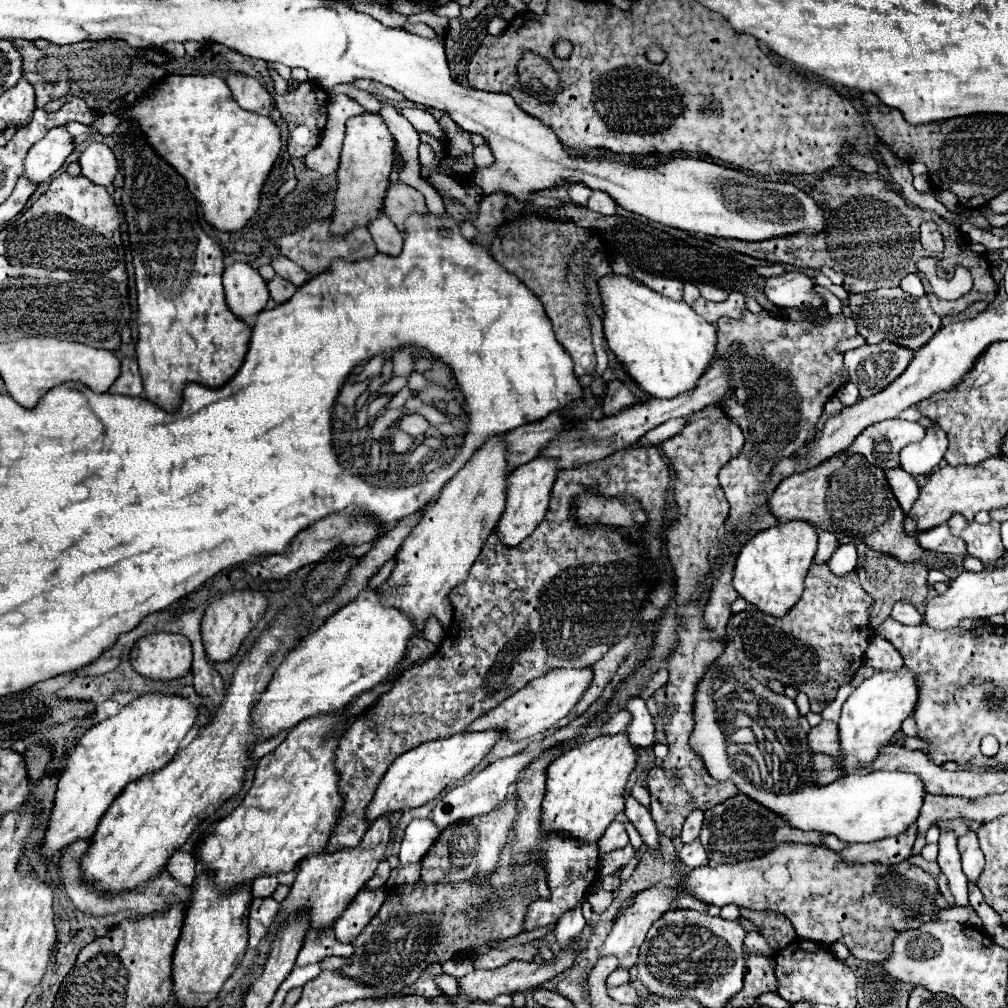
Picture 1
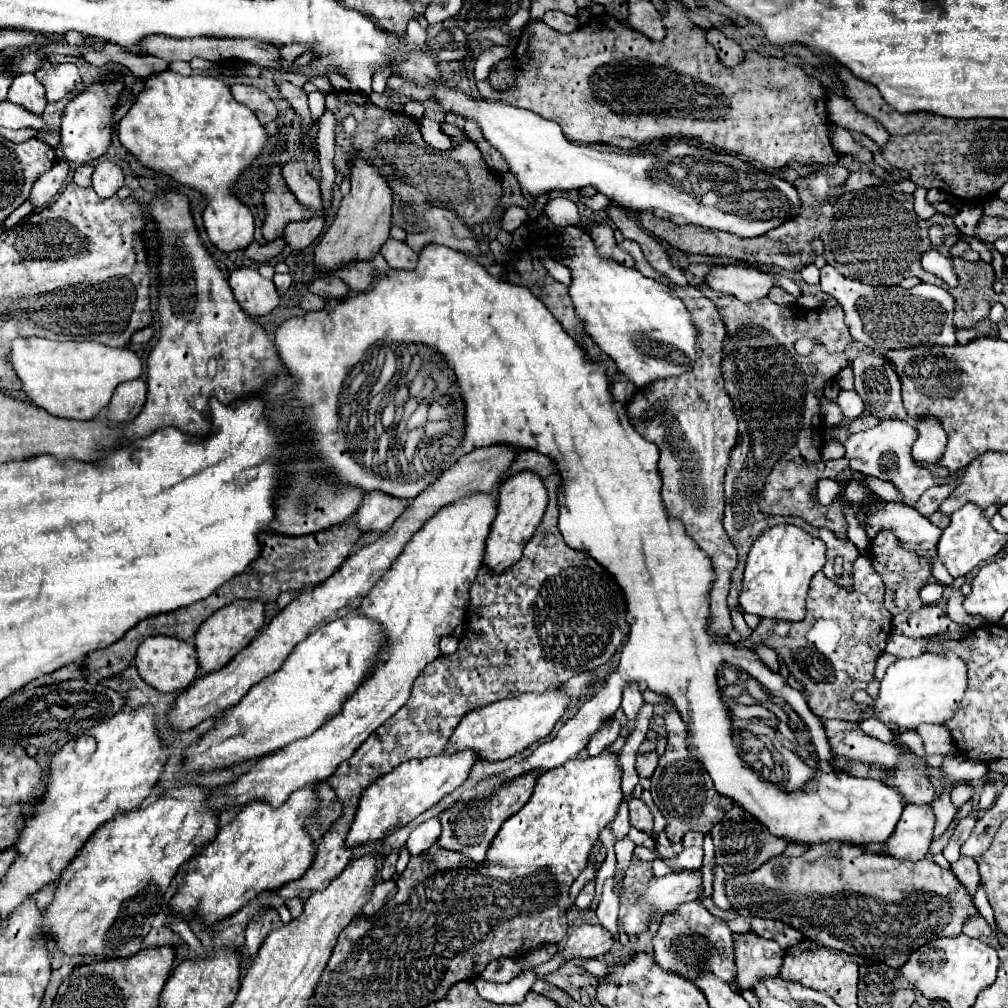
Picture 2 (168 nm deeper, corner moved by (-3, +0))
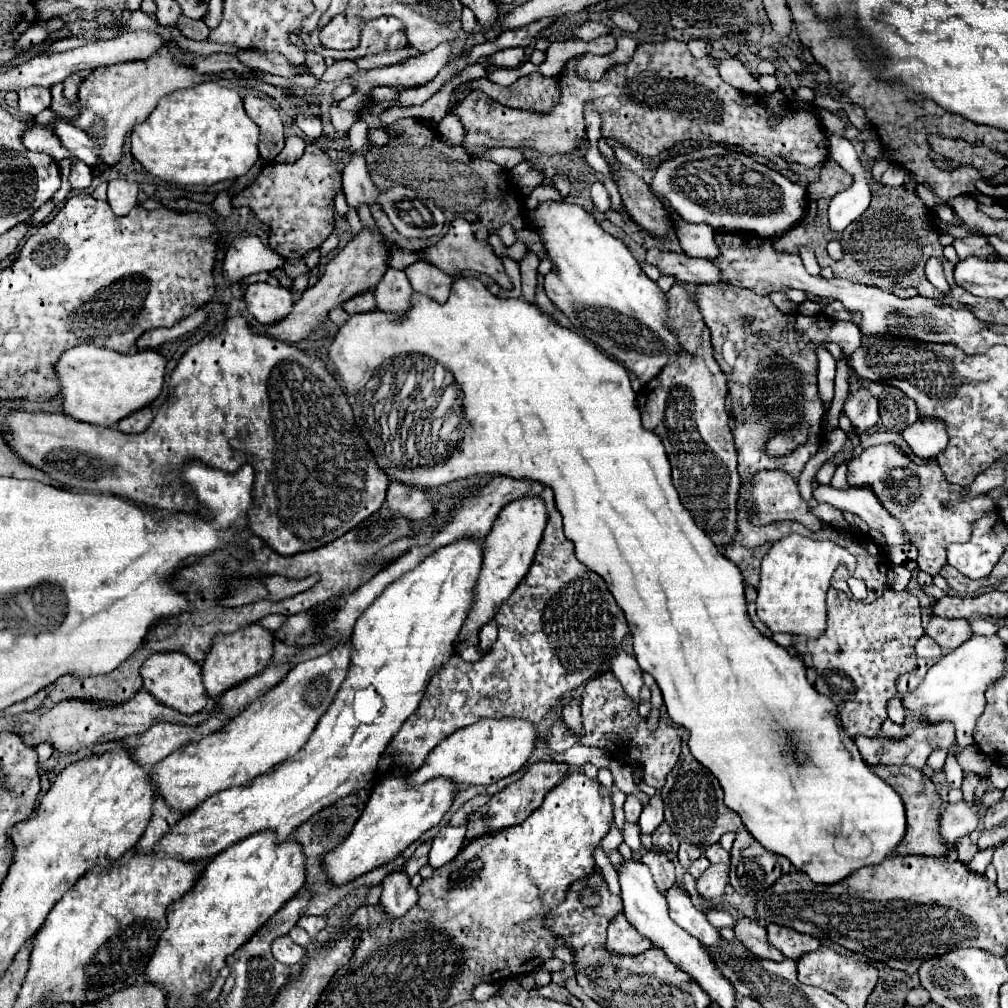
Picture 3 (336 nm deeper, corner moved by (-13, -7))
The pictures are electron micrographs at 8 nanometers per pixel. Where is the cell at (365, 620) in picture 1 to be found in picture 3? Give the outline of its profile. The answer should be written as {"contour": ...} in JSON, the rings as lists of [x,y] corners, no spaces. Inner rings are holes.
{"contour":[[[338,643],[324,655],[298,663],[276,687],[260,695],[240,715],[236,715],[220,731],[204,737],[198,743],[176,749],[158,765],[150,777],[156,781],[156,791],[174,809],[194,809],[210,795],[234,785],[244,785],[266,773],[274,765],[296,755],[310,739],[316,723],[328,711],[340,685],[348,675],[352,661],[352,643]]]}

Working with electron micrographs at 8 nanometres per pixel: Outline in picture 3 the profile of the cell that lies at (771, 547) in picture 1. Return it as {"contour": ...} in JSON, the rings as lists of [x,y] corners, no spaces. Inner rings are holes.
{"contour":[[[788,535],[776,541],[762,559],[756,613],[772,633],[796,633],[818,637],[826,629],[826,591],[834,571],[842,565],[846,551],[832,541],[816,541],[802,535]]]}

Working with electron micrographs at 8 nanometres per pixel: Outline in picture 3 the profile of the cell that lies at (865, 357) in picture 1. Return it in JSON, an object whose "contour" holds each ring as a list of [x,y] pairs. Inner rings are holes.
{"contour":[[[862,381],[862,387],[878,399],[880,403],[880,421],[886,429],[898,431],[904,427],[910,427],[918,421],[916,405],[910,397],[906,397],[900,389],[888,387],[886,383],[870,383]]]}

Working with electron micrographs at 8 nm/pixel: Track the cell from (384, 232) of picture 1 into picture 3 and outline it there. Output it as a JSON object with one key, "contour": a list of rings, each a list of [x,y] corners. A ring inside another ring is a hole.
{"contour":[[[416,261],[416,263],[408,265],[404,269],[404,273],[408,275],[414,291],[424,293],[424,295],[436,299],[438,303],[444,303],[448,299],[452,277],[448,273],[440,271],[438,267],[430,265],[426,261]]]}

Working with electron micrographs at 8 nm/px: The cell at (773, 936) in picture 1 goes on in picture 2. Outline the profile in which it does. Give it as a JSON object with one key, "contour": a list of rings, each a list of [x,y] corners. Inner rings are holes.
{"contour":[[[752,918],[752,932],[766,940],[778,942],[784,950],[792,948],[804,938],[802,932],[790,928],[788,924],[782,924],[778,920],[766,920],[766,918]]]}

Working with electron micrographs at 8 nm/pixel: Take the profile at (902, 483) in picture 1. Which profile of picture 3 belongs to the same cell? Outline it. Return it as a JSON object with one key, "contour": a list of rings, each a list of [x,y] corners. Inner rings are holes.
{"contour":[[[842,463],[842,465],[836,469],[836,473],[834,473],[834,477],[832,477],[832,485],[834,485],[836,489],[848,487],[848,481],[846,481],[847,471],[846,463]]]}

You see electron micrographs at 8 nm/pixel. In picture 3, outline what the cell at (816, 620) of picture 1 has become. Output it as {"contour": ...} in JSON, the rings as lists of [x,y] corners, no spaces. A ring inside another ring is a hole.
{"contour":[[[890,585],[884,587],[884,593],[874,599],[870,605],[864,605],[860,601],[850,599],[846,593],[830,587],[828,589],[828,627],[826,631],[816,637],[792,637],[792,647],[796,655],[804,661],[806,667],[812,667],[816,671],[816,681],[814,687],[818,693],[830,697],[840,713],[842,727],[848,737],[864,735],[864,737],[876,737],[880,731],[880,725],[888,719],[886,715],[886,701],[896,695],[896,679],[914,669],[916,665],[916,653],[914,653],[914,643],[924,635],[922,623],[920,623],[920,605],[914,595],[908,591],[896,591]]]}

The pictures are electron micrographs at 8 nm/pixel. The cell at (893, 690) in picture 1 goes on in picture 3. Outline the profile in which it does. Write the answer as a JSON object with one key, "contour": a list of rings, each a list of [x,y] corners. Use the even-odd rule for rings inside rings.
{"contour":[[[994,635],[994,637],[970,637],[966,643],[944,655],[936,665],[932,665],[920,685],[902,697],[902,705],[916,715],[920,723],[938,725],[938,723],[952,723],[956,729],[956,741],[960,747],[972,745],[972,733],[976,719],[984,711],[984,691],[988,685],[992,685],[1004,669],[1004,653],[1006,643]]]}

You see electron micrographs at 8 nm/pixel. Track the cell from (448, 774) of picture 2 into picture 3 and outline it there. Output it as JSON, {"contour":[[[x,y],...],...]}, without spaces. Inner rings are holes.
{"contour":[[[396,777],[378,781],[376,787],[372,789],[372,795],[356,827],[352,829],[344,845],[336,847],[336,851],[330,851],[324,857],[328,879],[336,885],[342,885],[392,861],[412,841],[420,839],[422,833],[426,833],[428,829],[440,823],[444,813],[454,803],[456,789],[458,785],[452,783],[452,779],[442,779],[442,777],[430,779],[422,785],[410,785],[406,783],[406,779],[396,779]]]}

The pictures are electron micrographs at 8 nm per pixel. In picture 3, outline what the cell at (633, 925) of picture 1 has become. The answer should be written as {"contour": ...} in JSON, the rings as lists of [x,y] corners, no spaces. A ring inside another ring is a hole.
{"contour":[[[724,863],[710,865],[696,881],[698,897],[704,901],[712,901],[712,899],[720,897],[724,893],[724,887],[728,885],[728,871],[730,871],[730,867]]]}

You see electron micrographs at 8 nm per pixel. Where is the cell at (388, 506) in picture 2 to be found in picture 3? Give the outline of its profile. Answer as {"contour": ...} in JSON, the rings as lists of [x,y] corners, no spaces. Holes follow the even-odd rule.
{"contour":[[[404,483],[390,485],[388,493],[386,493],[386,507],[402,517],[406,517],[408,521],[424,521],[432,515],[432,503],[426,499],[422,489],[416,487],[408,487]]]}

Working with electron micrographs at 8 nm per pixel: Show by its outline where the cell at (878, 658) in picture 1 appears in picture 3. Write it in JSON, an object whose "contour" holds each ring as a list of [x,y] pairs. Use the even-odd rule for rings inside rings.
{"contour":[[[926,635],[916,641],[914,651],[922,659],[940,659],[940,655],[942,655],[942,647],[936,641],[932,641],[930,637],[926,637]]]}

